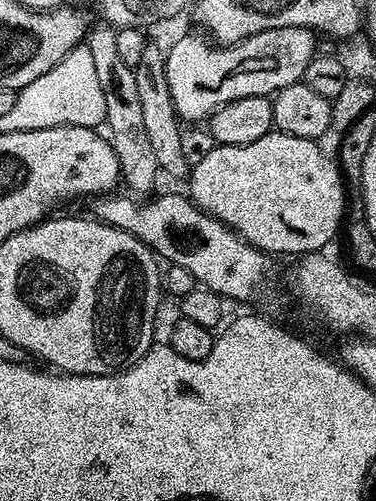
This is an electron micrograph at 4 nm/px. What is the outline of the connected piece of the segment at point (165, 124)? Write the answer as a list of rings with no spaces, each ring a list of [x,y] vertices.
[[[149,44],[145,46],[141,54],[141,64],[134,67],[137,80],[137,89],[141,101],[142,113],[146,133],[154,149],[160,171],[173,178],[186,179],[190,175],[191,162],[187,160],[183,146],[183,134],[179,128],[181,120],[176,112],[172,100],[172,93],[169,92],[167,74],[166,53],[163,48]]]

